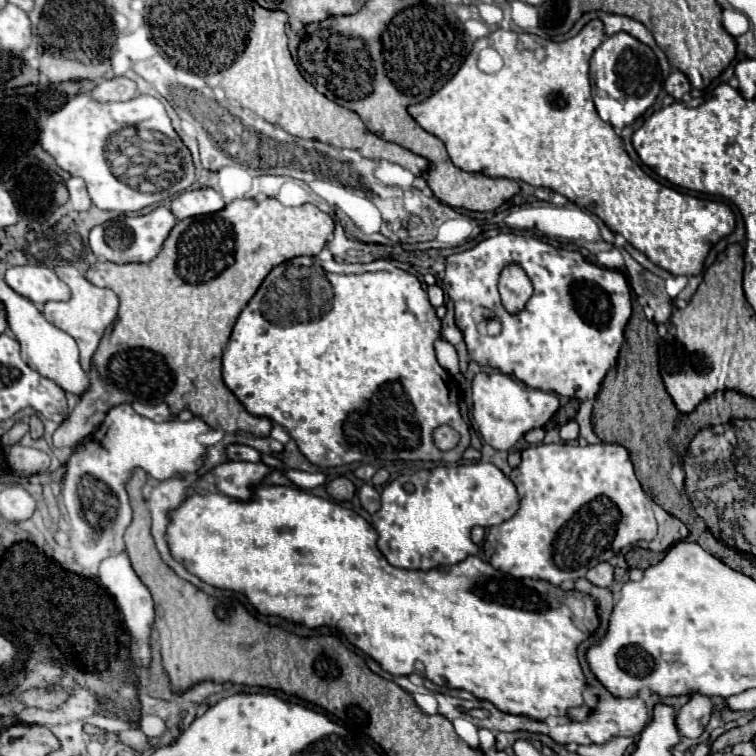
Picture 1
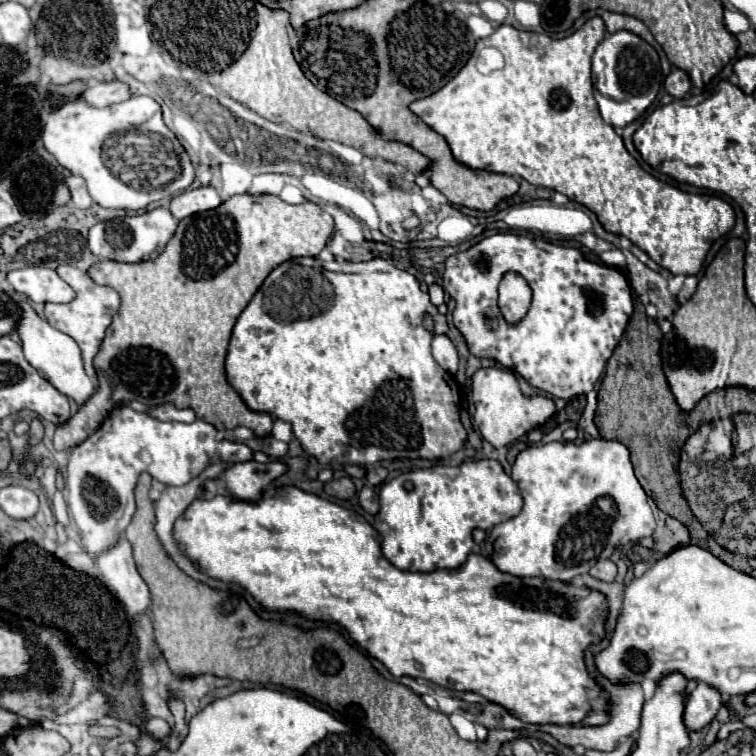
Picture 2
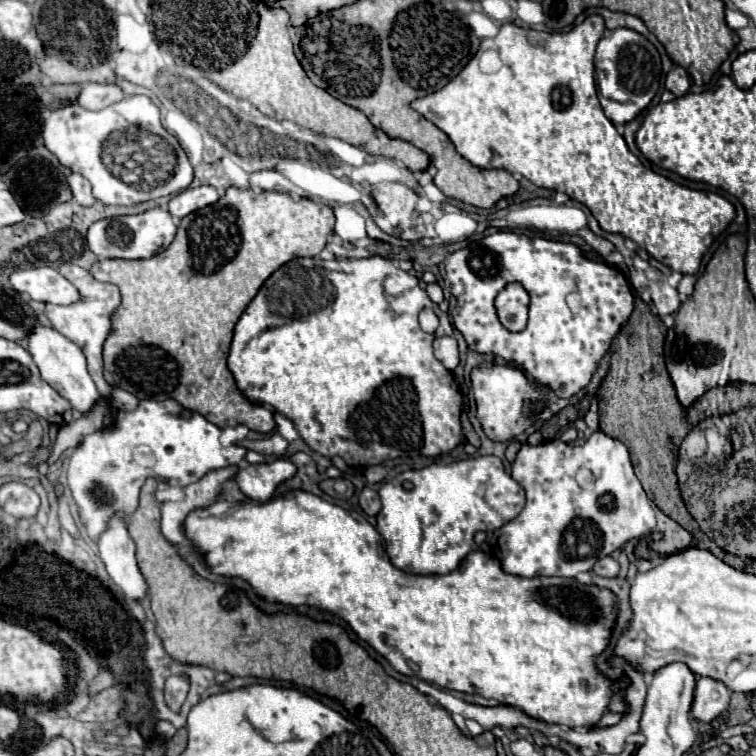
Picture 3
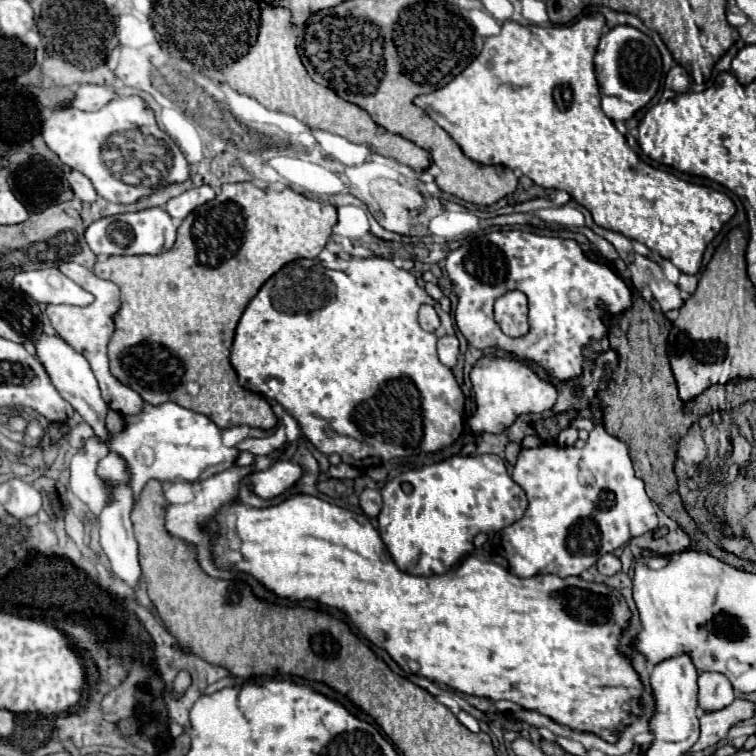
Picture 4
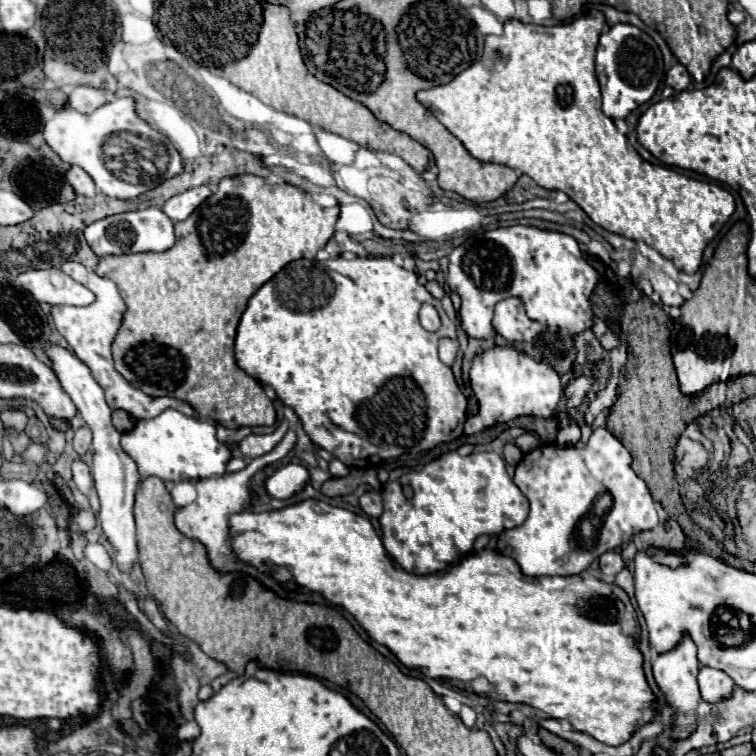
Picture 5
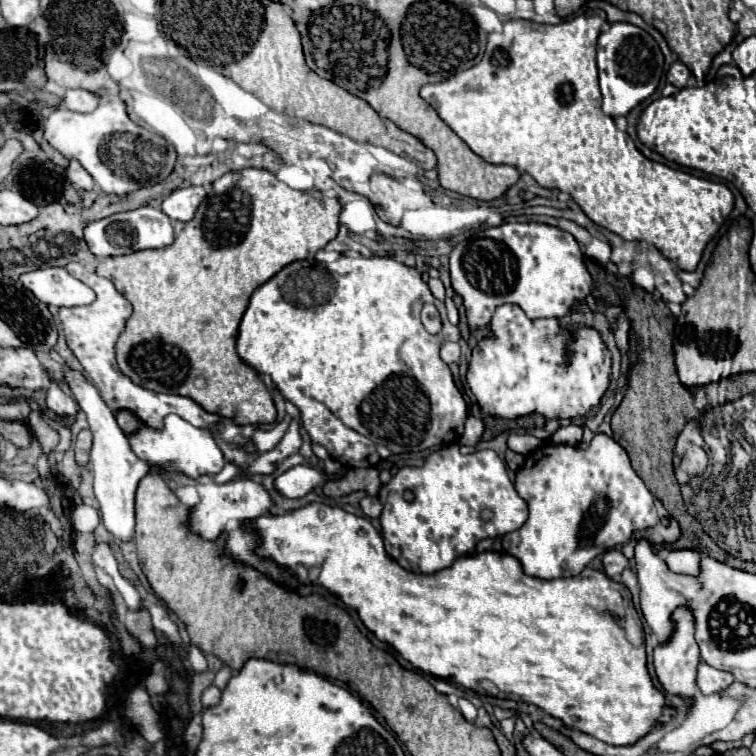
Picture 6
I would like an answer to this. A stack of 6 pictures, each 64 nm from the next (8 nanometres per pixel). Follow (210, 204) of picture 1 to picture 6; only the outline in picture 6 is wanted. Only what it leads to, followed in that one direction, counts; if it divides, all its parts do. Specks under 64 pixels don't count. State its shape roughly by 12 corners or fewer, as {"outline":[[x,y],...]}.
{"outline":[[202,186],[174,190],[162,212],[188,222],[206,198]]}

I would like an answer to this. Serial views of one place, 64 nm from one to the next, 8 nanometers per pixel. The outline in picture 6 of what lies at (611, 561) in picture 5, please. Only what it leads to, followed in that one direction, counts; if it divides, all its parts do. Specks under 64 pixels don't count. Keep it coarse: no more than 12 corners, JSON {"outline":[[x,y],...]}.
{"outline":[[608,550],[602,556],[608,578],[618,578],[628,566],[620,550]]}

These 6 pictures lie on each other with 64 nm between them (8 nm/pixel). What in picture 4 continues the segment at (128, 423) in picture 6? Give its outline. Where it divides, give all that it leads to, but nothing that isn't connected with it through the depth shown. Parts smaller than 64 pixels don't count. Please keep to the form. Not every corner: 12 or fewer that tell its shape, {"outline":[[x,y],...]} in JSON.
{"outline":[[108,410],[108,432],[122,430],[122,414]]}

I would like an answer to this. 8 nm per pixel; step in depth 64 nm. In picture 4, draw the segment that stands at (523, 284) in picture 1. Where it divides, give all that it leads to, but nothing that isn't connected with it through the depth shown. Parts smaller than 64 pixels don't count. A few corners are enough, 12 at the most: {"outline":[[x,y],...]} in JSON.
{"outline":[[520,290],[494,304],[502,332],[518,338],[528,332],[526,304]]}

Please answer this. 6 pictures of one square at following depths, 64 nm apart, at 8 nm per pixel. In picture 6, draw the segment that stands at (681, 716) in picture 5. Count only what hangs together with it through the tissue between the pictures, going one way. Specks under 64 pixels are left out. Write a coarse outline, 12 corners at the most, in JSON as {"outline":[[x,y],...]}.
{"outline":[[674,612],[674,636],[654,650],[666,692],[694,702],[694,618]]}

